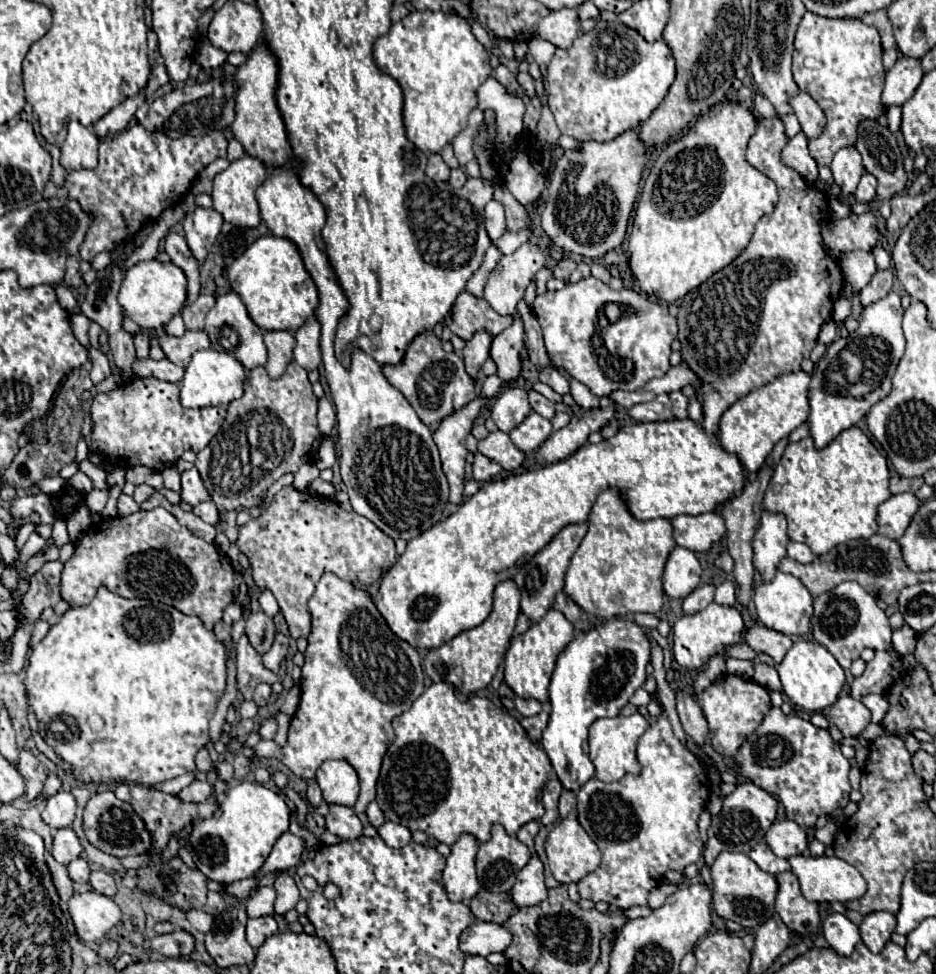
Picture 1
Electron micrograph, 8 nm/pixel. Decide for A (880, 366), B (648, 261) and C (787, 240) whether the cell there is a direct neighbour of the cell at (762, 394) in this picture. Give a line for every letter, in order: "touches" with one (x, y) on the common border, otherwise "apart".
A: touches (807, 397)
B: apart
C: touches (751, 391)

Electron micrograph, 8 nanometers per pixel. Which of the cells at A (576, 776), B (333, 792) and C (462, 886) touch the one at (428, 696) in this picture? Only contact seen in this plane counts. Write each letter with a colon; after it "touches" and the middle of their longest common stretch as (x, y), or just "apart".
A: touches (547, 756)
B: apart
C: touches (466, 833)

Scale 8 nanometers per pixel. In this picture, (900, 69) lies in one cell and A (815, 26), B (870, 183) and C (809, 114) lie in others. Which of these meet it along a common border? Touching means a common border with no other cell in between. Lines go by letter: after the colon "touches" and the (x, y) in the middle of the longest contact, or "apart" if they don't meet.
A: touches (882, 91)
B: apart
C: apart

